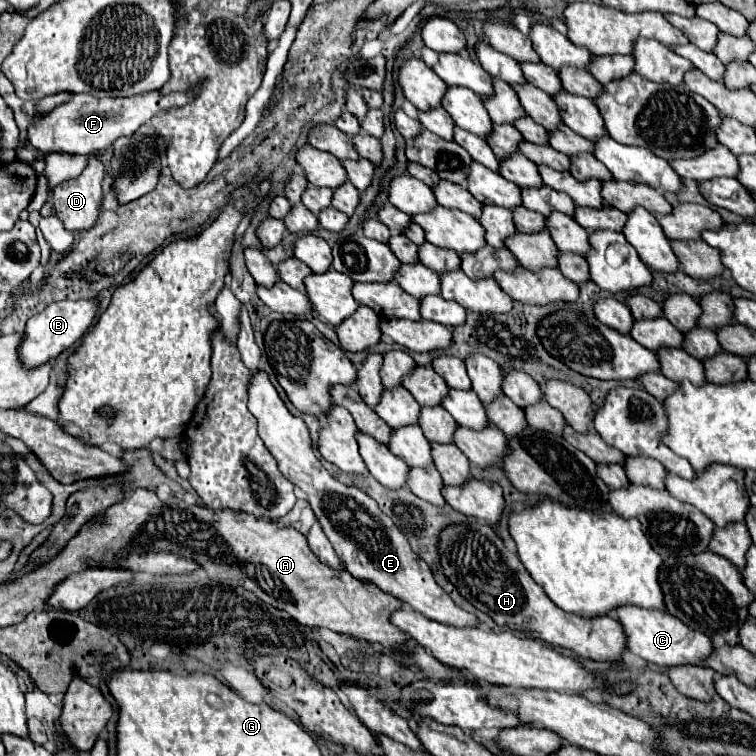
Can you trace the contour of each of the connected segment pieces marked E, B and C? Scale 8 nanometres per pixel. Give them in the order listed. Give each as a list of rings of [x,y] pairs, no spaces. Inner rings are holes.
[[[265,371],[255,373],[249,383],[249,411],[259,421],[259,435],[277,459],[281,473],[307,493],[317,521],[321,523],[337,557],[353,577],[373,581],[381,591],[405,601],[429,619],[445,621],[447,625],[477,625],[473,614],[457,607],[451,597],[447,597],[447,593],[435,583],[429,565],[411,551],[405,535],[385,513],[381,513],[379,505],[361,489],[343,485],[329,475],[315,455],[305,421],[289,413]]]
[[[57,301],[47,305],[39,315],[31,317],[27,321],[21,345],[17,349],[19,361],[25,369],[37,369],[49,361],[53,361],[63,349],[71,347],[77,339],[83,337],[83,333],[93,323],[93,317],[97,313],[97,301]]]
[[[625,607],[617,611],[617,617],[627,631],[627,647],[631,653],[643,657],[649,663],[661,667],[679,667],[679,665],[707,665],[707,657],[715,653],[713,641],[699,631],[689,629],[677,617],[667,613],[657,613],[655,609],[637,609]]]

